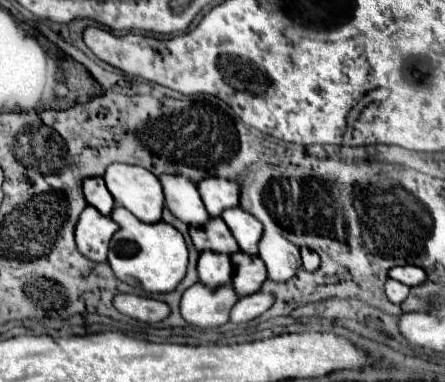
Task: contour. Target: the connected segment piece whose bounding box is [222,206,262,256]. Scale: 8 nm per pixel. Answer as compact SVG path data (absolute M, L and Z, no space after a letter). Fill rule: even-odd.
M238 206L224 210L222 220L232 230L240 250L250 254L250 256L256 256L258 254L258 242L262 238L262 224Z

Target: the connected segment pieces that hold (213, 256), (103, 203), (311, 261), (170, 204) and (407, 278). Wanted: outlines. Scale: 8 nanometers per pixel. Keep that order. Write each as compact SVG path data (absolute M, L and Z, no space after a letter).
M202 252L198 258L198 278L208 288L222 288L232 282L230 256L216 252Z
M88 178L84 182L84 196L90 206L94 206L98 212L108 216L114 210L114 198L110 196L106 184L102 178Z
M302 248L302 266L306 272L316 272L320 268L320 258L316 252Z
M164 174L160 176L160 182L164 186L164 204L166 208L184 224L206 224L210 220L202 198L194 186L192 180L184 178L184 176L170 176Z
M396 266L396 268L390 268L388 276L392 280L398 280L398 282L406 284L406 286L418 286L426 280L424 270L418 268L418 266Z

